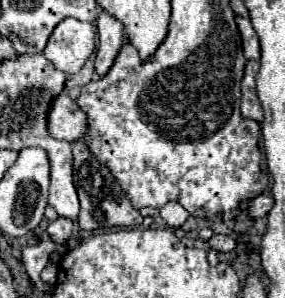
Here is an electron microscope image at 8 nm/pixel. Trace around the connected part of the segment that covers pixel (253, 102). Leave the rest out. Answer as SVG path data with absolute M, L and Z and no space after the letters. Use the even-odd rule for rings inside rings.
M253 59L247 61L245 75L241 81L241 115L261 123L263 121L263 109L261 109L257 93L255 93L257 71L259 71L259 61L253 61Z

